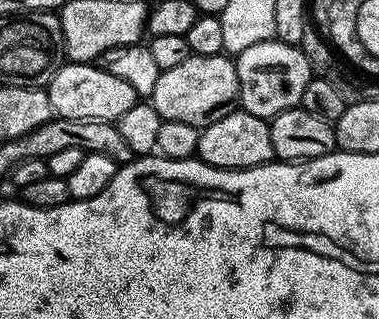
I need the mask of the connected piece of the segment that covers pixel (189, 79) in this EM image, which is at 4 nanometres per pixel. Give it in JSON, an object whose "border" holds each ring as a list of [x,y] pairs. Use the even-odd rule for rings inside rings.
{"border":[[[227,54],[185,58],[181,66],[160,72],[149,103],[163,120],[189,122],[189,126],[200,130],[209,127],[220,118],[225,118],[225,114],[236,111],[239,104],[239,83],[234,59]]]}

